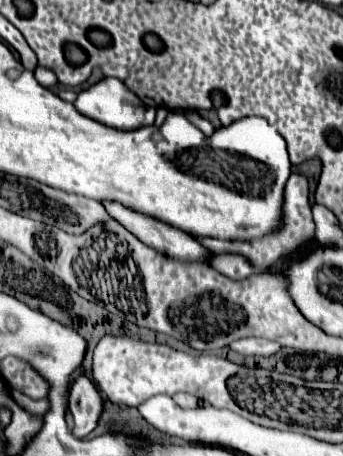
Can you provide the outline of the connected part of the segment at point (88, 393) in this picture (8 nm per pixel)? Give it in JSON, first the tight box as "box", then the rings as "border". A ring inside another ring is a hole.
{"box":[70,375,102,439],"border":[[[80,375],[70,389],[70,411],[74,417],[72,433],[76,438],[84,439],[97,427],[102,397],[86,375]]]}

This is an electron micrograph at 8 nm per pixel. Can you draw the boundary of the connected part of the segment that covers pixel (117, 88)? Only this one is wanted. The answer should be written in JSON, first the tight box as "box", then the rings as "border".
{"box":[74,77,156,131],"border":[[[108,77],[100,83],[92,85],[90,89],[82,91],[78,95],[78,99],[74,101],[74,107],[82,115],[88,115],[90,119],[96,119],[98,123],[104,123],[106,127],[116,127],[118,131],[134,131],[134,129],[140,129],[140,127],[148,127],[156,119],[156,109],[146,107],[122,81],[118,81],[114,77]]]}

